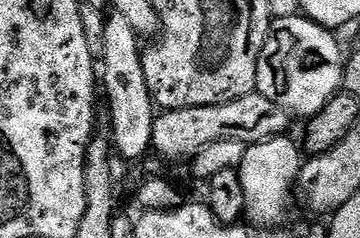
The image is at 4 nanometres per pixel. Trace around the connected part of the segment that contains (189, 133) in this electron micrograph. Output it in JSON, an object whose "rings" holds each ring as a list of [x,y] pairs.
{"rings":[[[259,93],[243,95],[236,100],[214,105],[173,107],[155,116],[151,150],[164,161],[167,159],[188,161],[214,141],[238,141],[249,145],[278,138],[288,131],[288,122],[290,122],[288,112]]]}

